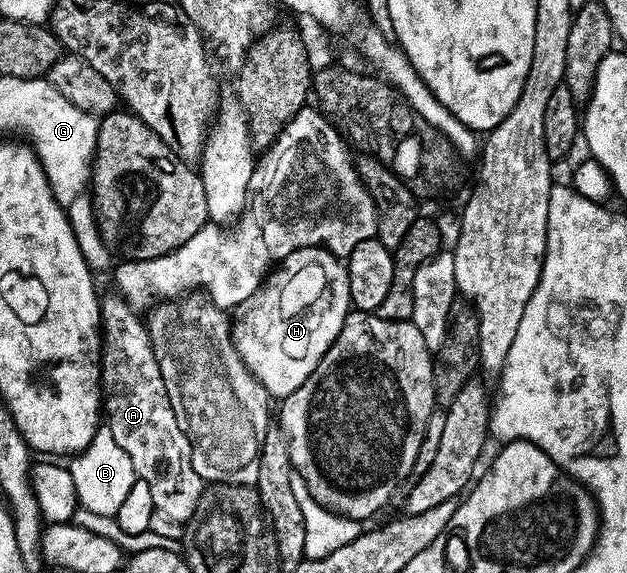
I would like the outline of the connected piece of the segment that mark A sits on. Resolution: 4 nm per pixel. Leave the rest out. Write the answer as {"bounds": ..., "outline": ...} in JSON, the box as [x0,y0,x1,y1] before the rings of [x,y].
{"bounds":[101,294,203,525],"outline":[[[112,294],[101,299],[101,389],[107,426],[123,453],[131,457],[138,479],[147,481],[154,512],[181,525],[195,513],[203,490],[203,481],[193,468],[193,447],[167,397],[146,320],[137,316],[122,295]]]}

